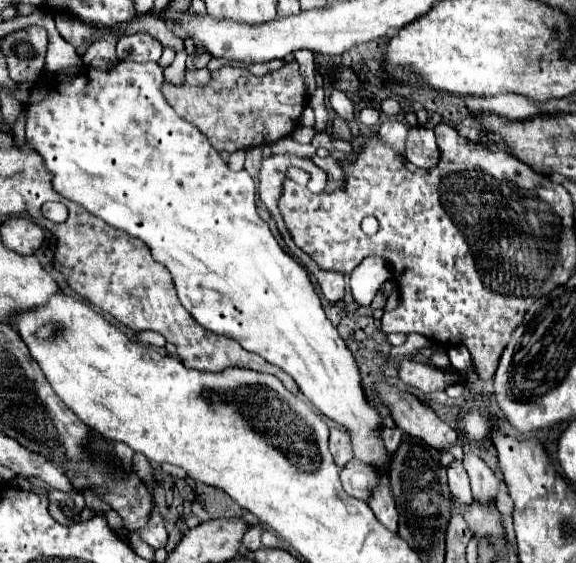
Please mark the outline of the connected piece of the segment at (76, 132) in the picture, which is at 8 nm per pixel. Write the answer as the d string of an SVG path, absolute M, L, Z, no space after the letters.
M120 62L106 72L88 68L72 82L46 82L48 98L42 104L28 106L26 138L42 154L58 194L114 224L114 228L140 238L152 250L154 260L172 274L182 306L198 324L210 332L230 336L244 350L280 366L326 418L346 428L354 458L380 474L368 506L390 532L396 532L398 510L388 476L390 452L380 438L384 426L378 410L366 400L362 374L352 352L326 318L308 272L280 248L268 224L258 216L254 180L246 170L230 172L208 138L166 104L160 92L162 80L158 62Z

